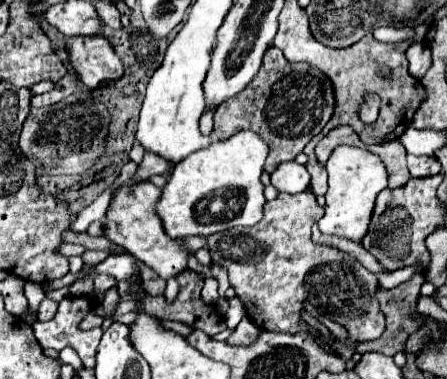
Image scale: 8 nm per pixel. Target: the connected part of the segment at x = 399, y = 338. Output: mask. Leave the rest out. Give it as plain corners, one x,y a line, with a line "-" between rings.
415,273
409,281
397,285
391,291
377,289
377,299
381,301
381,311
387,319
387,329
379,339
365,343
363,349
357,349
359,353
375,351
375,353
383,353
383,355
393,357
393,355
405,351
407,337
411,333
415,333
419,327
411,319
411,313
417,307
419,289
423,283
425,283
425,277
421,273

